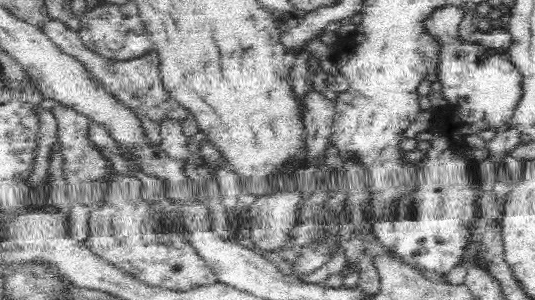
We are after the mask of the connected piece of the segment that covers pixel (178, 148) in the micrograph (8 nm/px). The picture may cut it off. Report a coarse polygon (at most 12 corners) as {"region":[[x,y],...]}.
{"region":[[160,118],[159,147],[171,159],[187,160],[188,134],[181,121]]}

